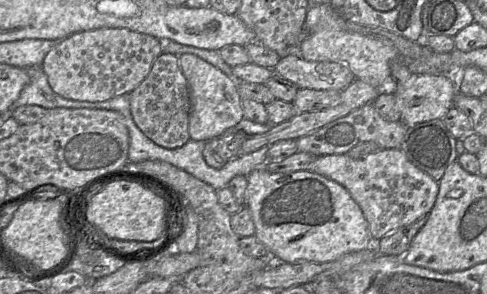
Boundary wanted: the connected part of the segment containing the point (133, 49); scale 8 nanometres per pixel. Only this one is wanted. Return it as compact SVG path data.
M100 28L74 33L58 42L42 62L49 85L55 93L71 100L99 102L130 93L148 76L156 58L163 52L163 41L127 28Z

